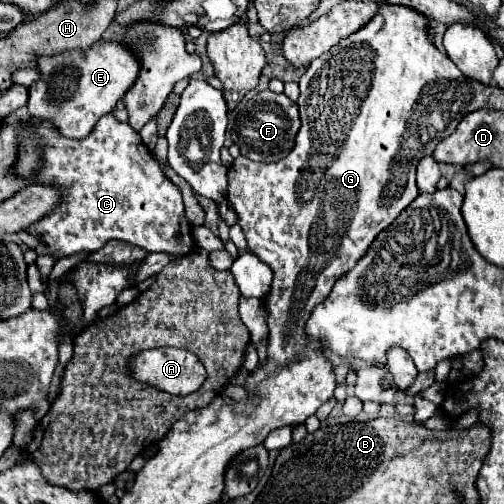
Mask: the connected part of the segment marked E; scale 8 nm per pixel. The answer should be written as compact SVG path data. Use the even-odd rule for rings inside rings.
M98 41L86 51L68 51L54 57L42 57L38 61L42 79L30 87L28 111L30 125L24 127L18 143L18 159L14 165L14 175L32 183L36 179L36 169L42 163L42 147L36 135L36 127L44 121L54 123L58 135L66 139L84 139L94 129L96 121L110 113L114 105L124 97L128 87L134 83L140 71L138 59L116 41Z

